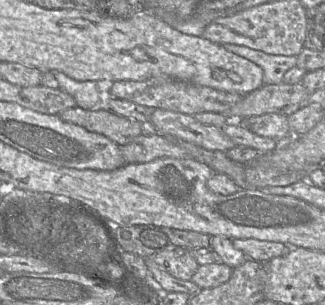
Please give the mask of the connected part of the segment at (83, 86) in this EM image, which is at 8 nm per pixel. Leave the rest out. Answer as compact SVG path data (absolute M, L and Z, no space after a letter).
M60 71L50 72L58 81L58 89L71 95L76 105L84 110L95 109L100 104L104 104L104 100L108 98L108 84L98 85L95 81L76 81Z

